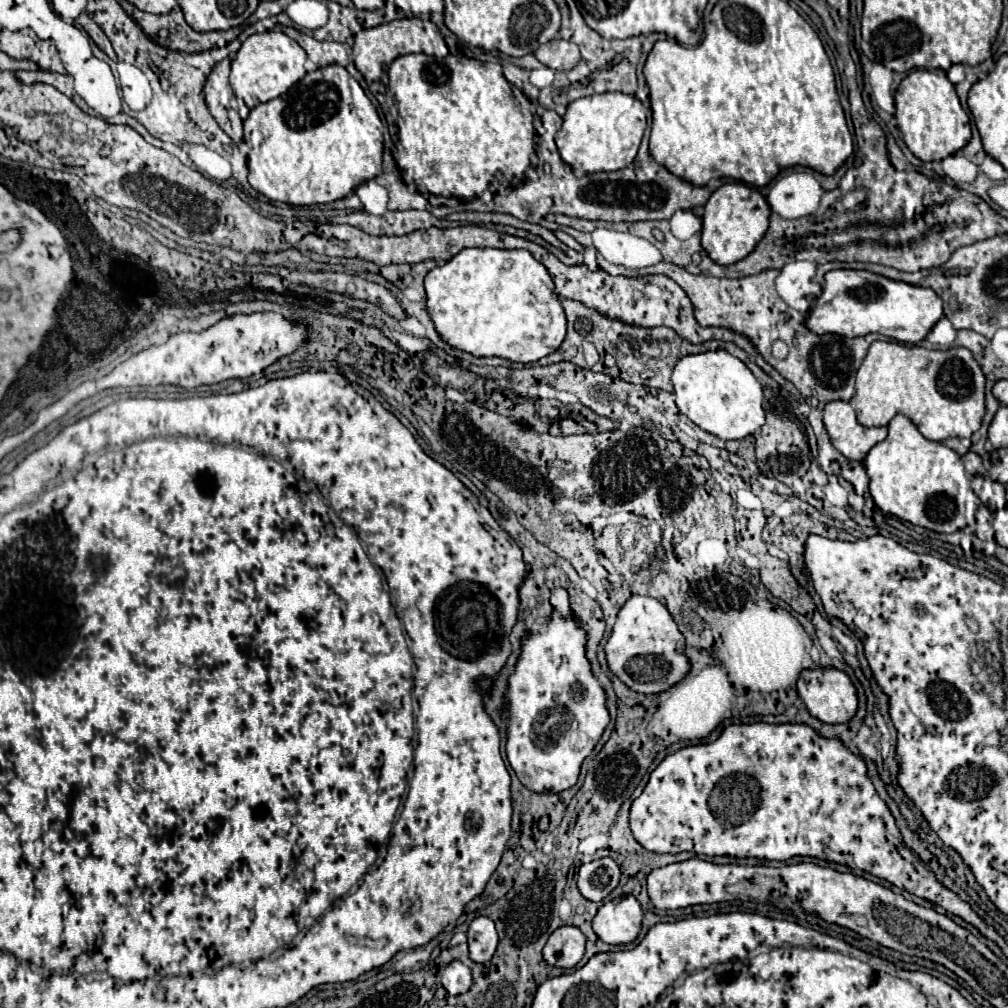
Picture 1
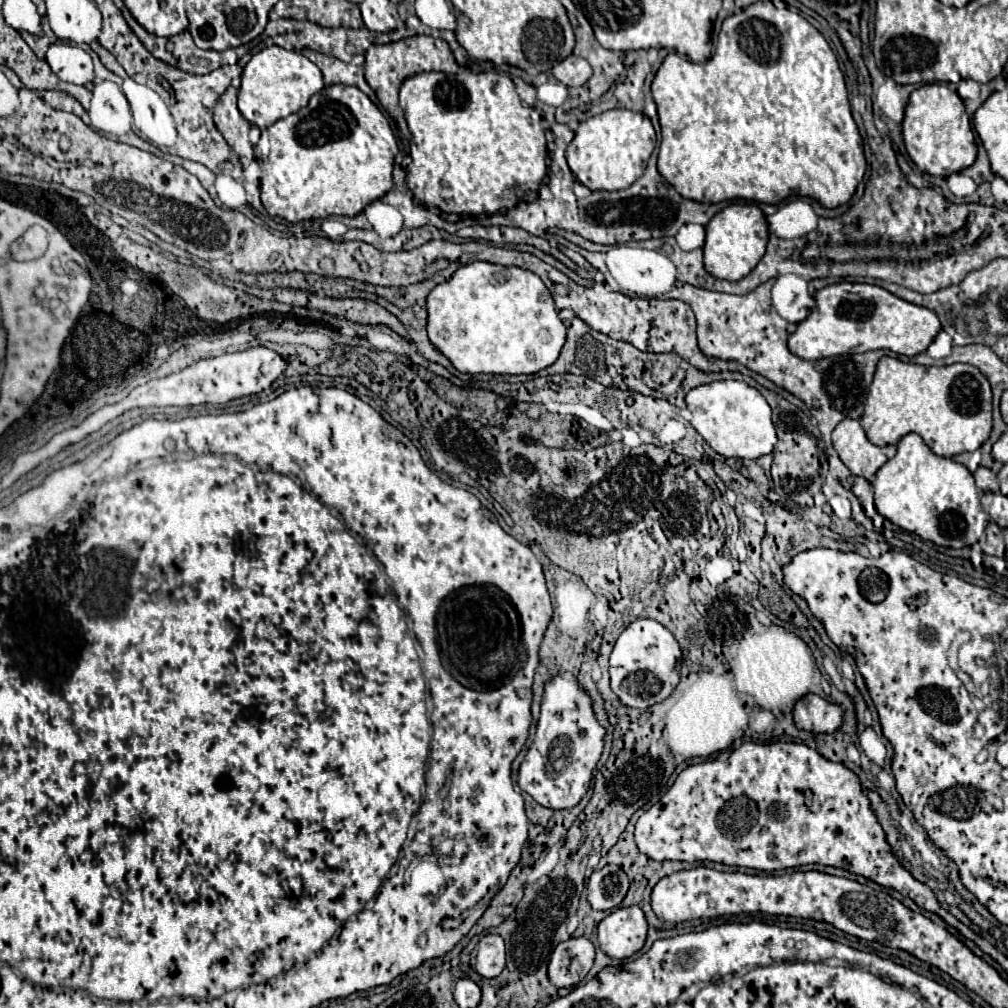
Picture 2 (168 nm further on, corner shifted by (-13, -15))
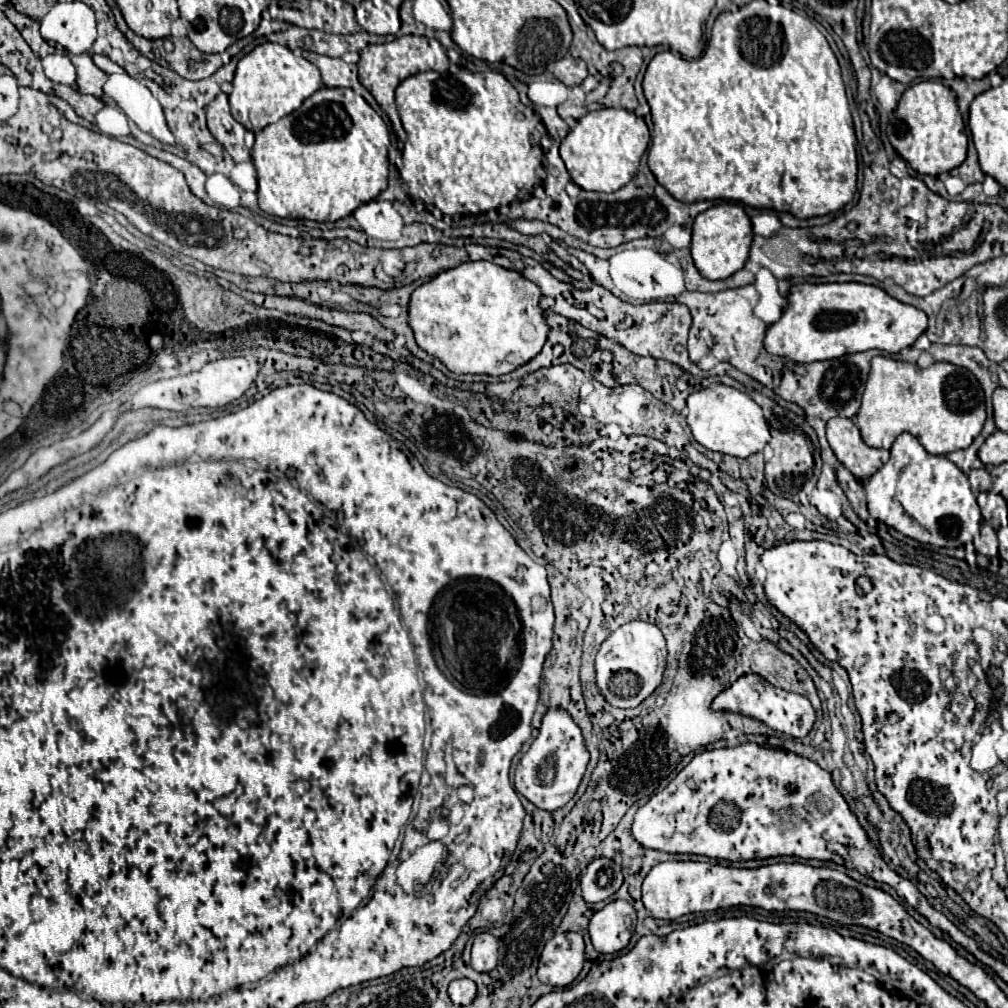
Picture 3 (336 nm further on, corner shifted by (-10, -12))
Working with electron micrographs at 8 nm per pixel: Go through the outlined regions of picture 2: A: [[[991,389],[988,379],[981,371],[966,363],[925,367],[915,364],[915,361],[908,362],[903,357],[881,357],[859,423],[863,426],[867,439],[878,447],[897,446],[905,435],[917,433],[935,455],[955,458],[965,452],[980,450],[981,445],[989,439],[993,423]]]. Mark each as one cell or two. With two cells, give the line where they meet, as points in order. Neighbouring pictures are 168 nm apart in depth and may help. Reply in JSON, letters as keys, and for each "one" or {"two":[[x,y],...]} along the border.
{"A":"one"}

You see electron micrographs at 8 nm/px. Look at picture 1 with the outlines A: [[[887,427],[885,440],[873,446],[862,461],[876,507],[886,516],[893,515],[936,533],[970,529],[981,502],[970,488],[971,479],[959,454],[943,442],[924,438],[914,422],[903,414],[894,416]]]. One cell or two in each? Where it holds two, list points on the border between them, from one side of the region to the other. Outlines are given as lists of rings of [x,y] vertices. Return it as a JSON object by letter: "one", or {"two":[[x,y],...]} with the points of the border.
{"A":"one"}

